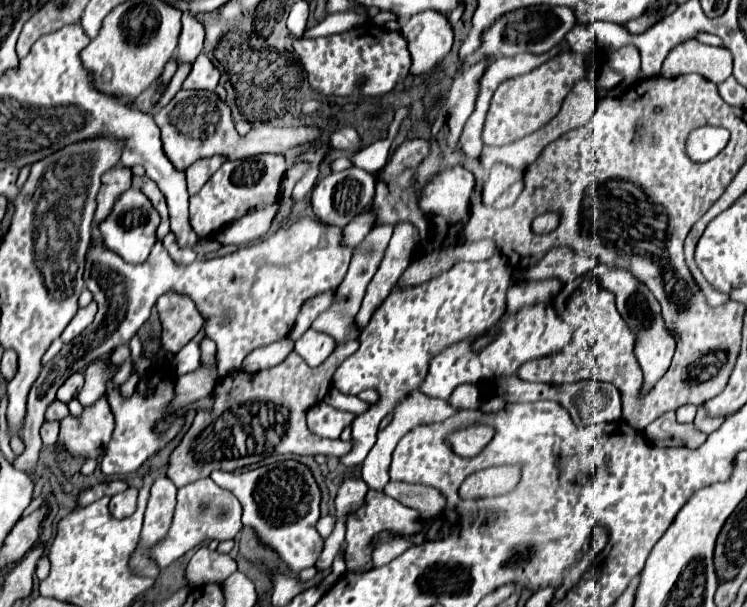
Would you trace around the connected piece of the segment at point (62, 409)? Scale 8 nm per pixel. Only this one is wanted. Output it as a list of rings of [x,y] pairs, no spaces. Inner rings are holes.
[[[54,400],[50,406],[48,406],[48,410],[46,410],[46,420],[60,420],[60,418],[64,418],[64,416],[68,416],[68,404],[64,404],[64,402],[60,402],[60,400]]]

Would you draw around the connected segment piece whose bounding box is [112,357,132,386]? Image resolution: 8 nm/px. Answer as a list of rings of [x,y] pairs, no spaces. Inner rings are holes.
[[[131,357],[127,358],[126,362],[120,366],[120,370],[118,370],[118,372],[116,372],[116,376],[112,378],[112,382],[116,382],[116,386],[122,386],[130,376],[132,376]]]

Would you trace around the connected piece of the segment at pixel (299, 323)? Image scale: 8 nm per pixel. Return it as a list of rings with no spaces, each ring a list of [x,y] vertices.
[[[332,290],[332,294],[316,294],[316,298],[310,298],[302,308],[300,308],[300,314],[296,318],[296,326],[292,328],[292,334],[290,338],[292,340],[298,340],[302,336],[302,332],[306,332],[312,324],[312,320],[322,314],[324,310],[328,310],[328,306],[334,302],[334,296],[336,296],[336,290]]]

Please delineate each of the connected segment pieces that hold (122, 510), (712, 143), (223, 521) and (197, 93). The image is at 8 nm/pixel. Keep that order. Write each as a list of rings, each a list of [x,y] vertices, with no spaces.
[[[128,488],[126,492],[120,492],[120,494],[112,496],[112,500],[110,500],[110,512],[116,518],[130,516],[136,510],[136,496],[138,496],[136,488]]]
[[[720,127],[697,128],[688,138],[688,156],[694,162],[706,162],[720,153],[729,139],[729,131]]]
[[[210,478],[196,480],[184,488],[178,490],[178,504],[176,504],[176,520],[170,528],[168,536],[152,550],[154,560],[160,568],[166,568],[174,560],[178,560],[182,554],[186,554],[190,548],[206,542],[206,540],[232,540],[242,530],[242,506],[240,500],[216,486]]]
[[[182,88],[162,110],[154,114],[154,120],[158,128],[162,130],[164,154],[178,170],[186,170],[192,162],[206,158],[206,156],[214,156],[214,154],[224,154],[230,160],[250,158],[256,154],[284,154],[286,150],[294,146],[312,144],[322,134],[318,126],[274,128],[266,124],[266,126],[252,130],[246,136],[240,136],[234,130],[230,108],[218,98],[216,92],[208,92],[208,90],[184,90]]]

